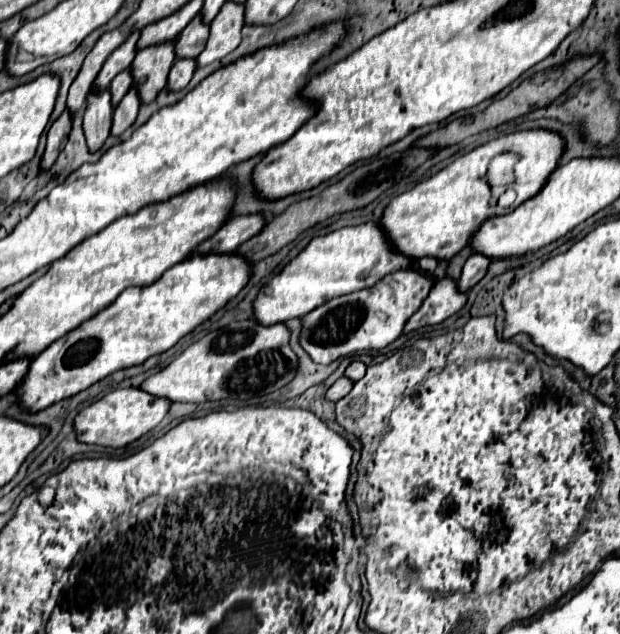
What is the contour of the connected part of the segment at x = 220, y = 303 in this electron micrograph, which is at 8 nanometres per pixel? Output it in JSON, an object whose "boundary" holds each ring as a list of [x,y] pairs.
{"boundary":[[[194,254],[172,266],[150,286],[126,288],[118,302],[82,322],[38,354],[28,378],[18,386],[18,402],[28,410],[42,410],[62,398],[74,396],[116,370],[142,364],[150,356],[172,348],[180,338],[224,308],[252,278],[252,264],[240,254]]]}

